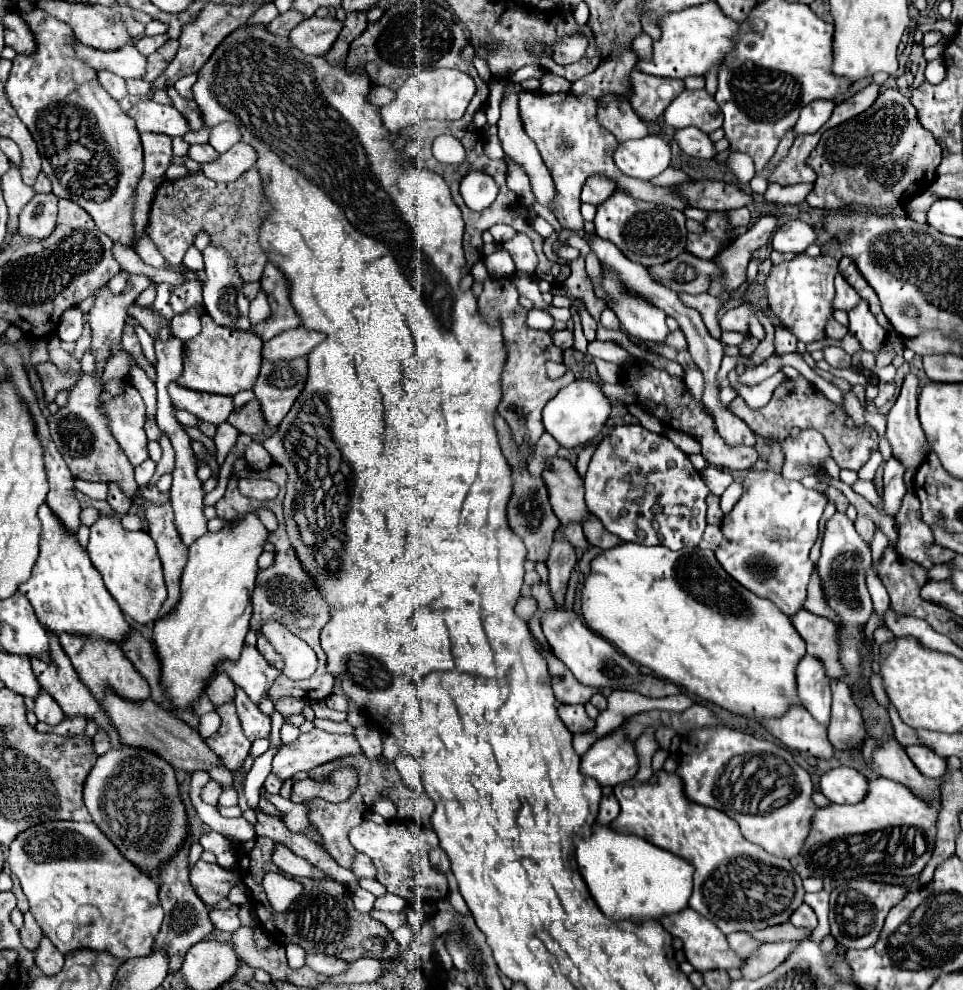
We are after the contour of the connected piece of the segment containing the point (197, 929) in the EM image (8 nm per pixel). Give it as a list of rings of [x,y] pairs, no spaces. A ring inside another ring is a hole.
[[[186,843],[186,847],[182,847],[182,851],[178,851],[178,859],[174,859],[174,863],[170,863],[170,867],[162,867],[162,877],[160,877],[158,897],[160,897],[160,903],[162,903],[166,917],[164,917],[164,923],[158,931],[154,947],[168,951],[172,973],[176,973],[180,969],[186,951],[194,943],[206,939],[214,931],[214,925],[208,917],[208,907],[202,903],[202,899],[198,899],[198,895],[192,891],[192,885],[188,881],[188,861],[186,861],[188,847],[190,847],[190,843]]]

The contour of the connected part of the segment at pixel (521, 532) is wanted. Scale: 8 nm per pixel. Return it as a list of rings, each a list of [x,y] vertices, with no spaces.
[[[514,471],[514,493],[508,503],[508,523],[516,531],[516,535],[524,541],[528,549],[528,559],[532,561],[548,559],[552,547],[552,533],[560,525],[560,521],[550,511],[550,503],[542,479],[532,479],[528,471]]]

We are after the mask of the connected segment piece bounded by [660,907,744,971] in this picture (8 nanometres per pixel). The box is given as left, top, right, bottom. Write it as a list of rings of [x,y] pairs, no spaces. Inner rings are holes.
[[[686,907],[678,913],[660,917],[662,927],[672,935],[682,939],[684,943],[684,953],[688,963],[696,969],[696,971],[708,971],[708,969],[730,969],[730,967],[740,967],[740,963],[744,963],[742,957],[734,955],[726,943],[726,937],[722,935],[722,931],[718,931],[718,927],[714,927],[714,923],[706,921],[702,915],[698,915],[698,911],[694,911],[692,907]]]

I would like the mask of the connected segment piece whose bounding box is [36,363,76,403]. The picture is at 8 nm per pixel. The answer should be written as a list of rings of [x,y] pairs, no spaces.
[[[38,363],[36,365],[36,373],[42,381],[42,389],[44,389],[44,399],[50,403],[54,401],[56,393],[58,391],[68,391],[74,383],[76,383],[76,377],[68,377],[68,375],[62,375],[52,363]]]

